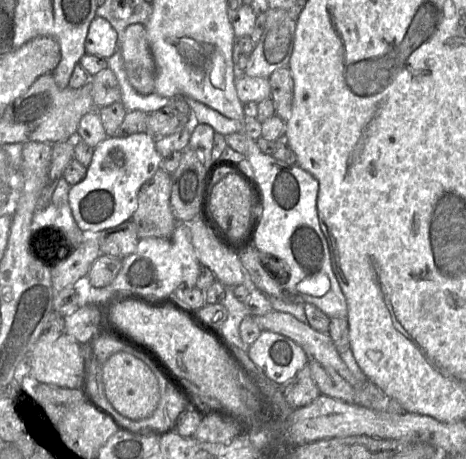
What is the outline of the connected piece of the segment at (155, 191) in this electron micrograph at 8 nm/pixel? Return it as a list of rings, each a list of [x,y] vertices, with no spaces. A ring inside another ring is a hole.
[[[160,168],[138,192],[138,206],[131,220],[140,239],[172,235],[178,221],[170,206],[170,195],[171,176]]]

